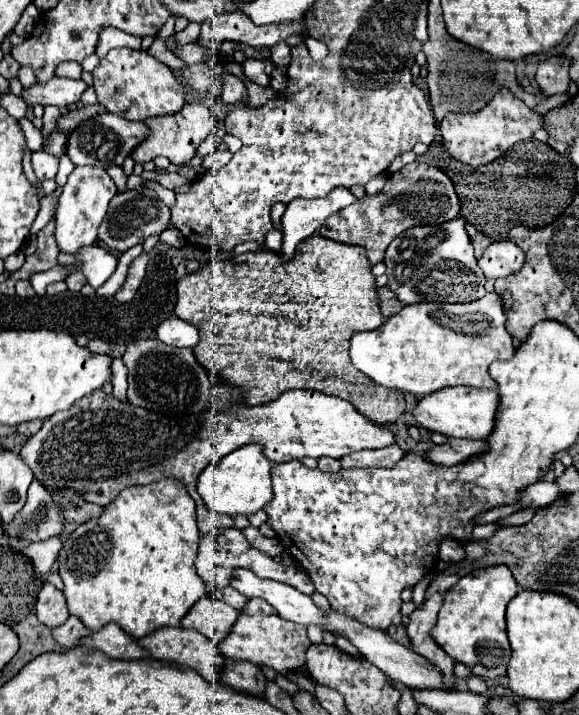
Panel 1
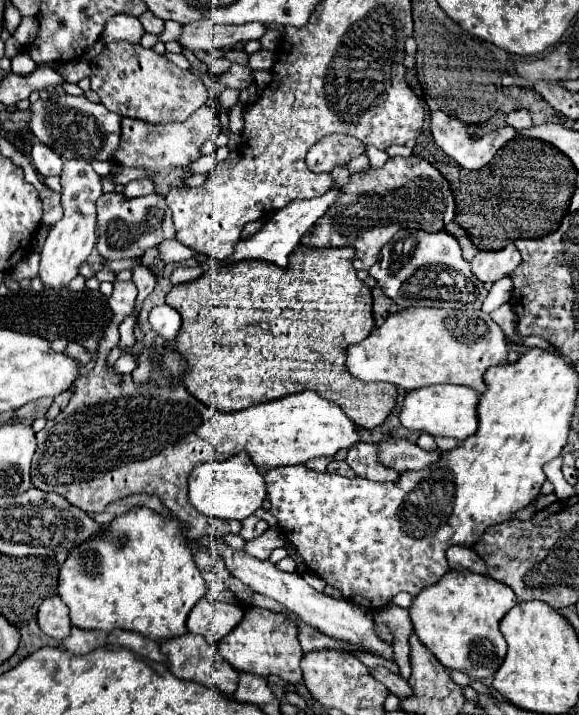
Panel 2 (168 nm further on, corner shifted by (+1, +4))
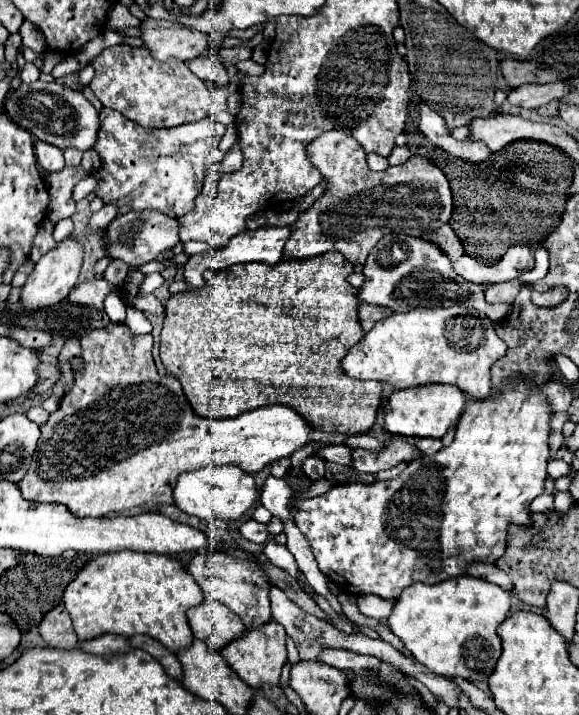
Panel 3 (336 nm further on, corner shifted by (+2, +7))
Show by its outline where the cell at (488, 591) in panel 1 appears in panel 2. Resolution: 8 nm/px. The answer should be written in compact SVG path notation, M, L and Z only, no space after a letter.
M449 571L445 579L413 597L409 617L413 633L445 669L457 669L473 681L483 681L493 677L505 659L507 643L499 631L499 621L515 603L517 597L513 591L495 579L473 575L471 571Z

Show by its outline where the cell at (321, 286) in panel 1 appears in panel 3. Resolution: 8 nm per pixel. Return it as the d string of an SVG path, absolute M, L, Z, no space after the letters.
M330 251L312 258L312 260L282 260L276 266L260 264L260 262L248 262L248 264L234 264L232 268L220 270L220 272L208 272L206 284L196 290L184 290L178 294L172 294L166 302L166 318L160 338L160 358L166 366L168 374L174 374L182 390L192 404L194 412L206 418L234 418L246 410L266 406L266 404L286 404L290 408L296 408L314 428L320 430L336 430L342 434L362 434L368 432L376 420L376 412L380 406L378 394L366 394L362 390L362 382L348 378L342 372L342 358L346 356L346 350L350 350L354 344L358 344L364 336L364 330L358 322L358 290L348 284L348 276L352 274L352 264L338 251Z

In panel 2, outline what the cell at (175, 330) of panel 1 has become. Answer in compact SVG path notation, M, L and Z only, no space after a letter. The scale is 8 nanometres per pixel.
M161 305L161 307L153 307L149 313L149 323L153 325L153 329L159 331L159 335L163 335L167 341L173 341L177 337L177 331L181 327L181 317L179 313L169 307L169 305Z

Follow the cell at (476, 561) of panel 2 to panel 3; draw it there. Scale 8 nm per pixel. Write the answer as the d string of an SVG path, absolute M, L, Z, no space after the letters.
M472 562L472 564L468 564L466 572L468 572L470 576L474 576L474 578L482 578L482 580L488 580L488 582L492 582L492 584L498 584L498 586L504 588L504 590L510 590L510 588L512 588L512 582L510 582L508 574L502 572L502 570L498 570L494 564Z

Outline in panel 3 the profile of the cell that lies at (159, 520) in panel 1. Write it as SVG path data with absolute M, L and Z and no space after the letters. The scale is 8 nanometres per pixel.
M128 550L94 556L84 564L62 596L80 640L96 638L106 632L122 636L146 634L160 640L172 652L186 648L194 640L186 610L198 606L202 600L200 586L176 558Z

